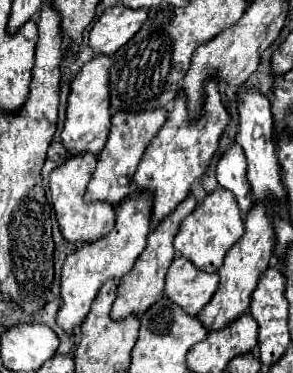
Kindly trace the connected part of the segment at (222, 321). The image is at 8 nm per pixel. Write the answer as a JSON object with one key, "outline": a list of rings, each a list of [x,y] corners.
{"outline":[[[253,201],[251,211],[245,219],[245,233],[243,237],[229,249],[225,255],[225,261],[219,269],[219,289],[215,291],[213,299],[207,303],[207,307],[199,313],[199,319],[207,327],[207,331],[217,331],[235,321],[239,315],[243,315],[249,309],[251,293],[259,281],[259,275],[269,267],[269,259],[275,249],[275,231],[273,231],[273,219],[269,217],[269,209],[261,205],[259,201]]]}

